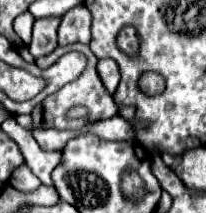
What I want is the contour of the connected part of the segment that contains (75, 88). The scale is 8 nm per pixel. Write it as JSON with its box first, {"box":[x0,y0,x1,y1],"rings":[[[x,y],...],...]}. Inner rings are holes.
{"box":[37,43,119,129],"rings":[[[73,43],[73,45],[67,45],[67,47],[57,47],[53,53],[49,53],[49,55],[45,55],[45,57],[39,57],[37,59],[37,65],[41,67],[41,69],[47,69],[47,67],[51,67],[61,55],[65,55],[65,53],[69,53],[69,51],[81,51],[81,53],[85,53],[87,55],[87,59],[89,59],[89,63],[87,63],[87,67],[85,67],[85,71],[83,71],[83,75],[77,79],[77,81],[73,81],[73,83],[69,83],[67,87],[63,87],[63,89],[59,89],[57,93],[53,93],[53,95],[49,95],[47,97],[47,101],[43,101],[41,103],[41,127],[55,127],[55,129],[79,129],[79,127],[83,127],[85,123],[89,123],[89,121],[101,121],[101,119],[109,119],[109,117],[115,117],[115,115],[119,115],[119,107],[115,105],[115,101],[113,101],[113,97],[107,93],[107,89],[103,87],[103,83],[101,83],[101,77],[97,75],[97,57],[95,57],[95,53],[89,49],[89,45],[83,45],[83,43]],[[77,105],[81,105],[81,107],[85,107],[87,109],[87,117],[83,117],[83,119],[73,119],[73,121],[69,121],[69,111],[73,109],[73,107],[77,107]]]}

